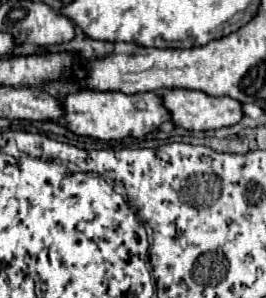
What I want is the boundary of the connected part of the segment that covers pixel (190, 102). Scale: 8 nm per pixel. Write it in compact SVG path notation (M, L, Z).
M170 89L164 95L164 105L172 113L172 123L190 131L236 125L244 117L242 103L238 99L210 97L204 91Z

